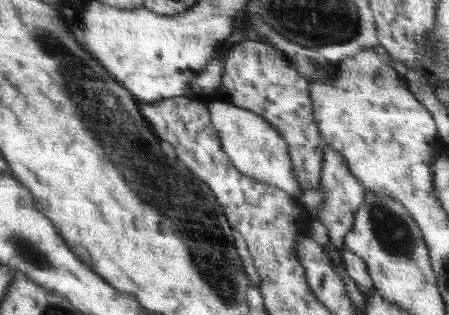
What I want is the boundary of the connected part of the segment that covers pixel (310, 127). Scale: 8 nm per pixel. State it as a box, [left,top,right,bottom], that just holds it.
[219,40,326,192]

